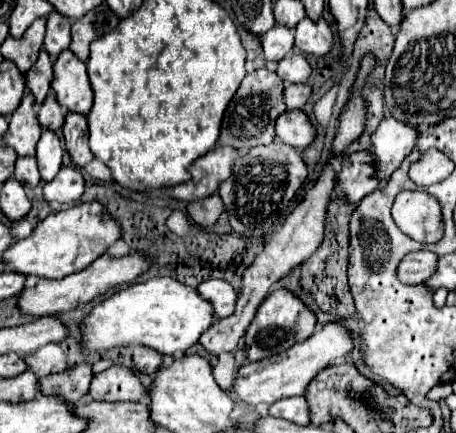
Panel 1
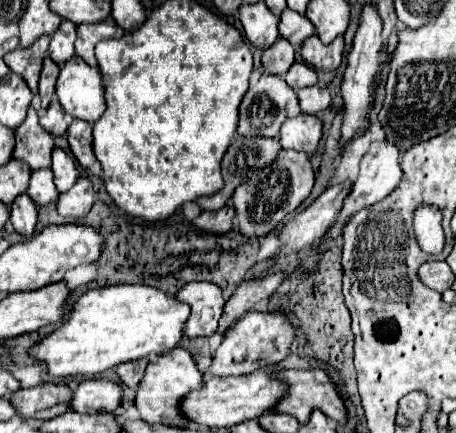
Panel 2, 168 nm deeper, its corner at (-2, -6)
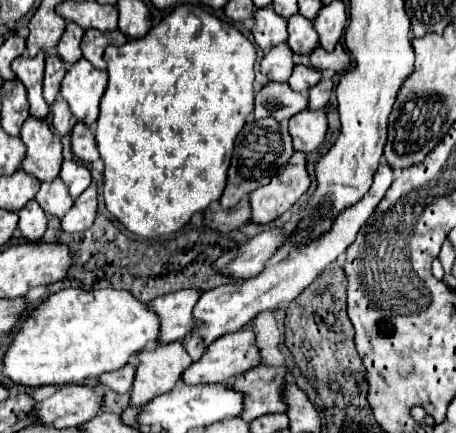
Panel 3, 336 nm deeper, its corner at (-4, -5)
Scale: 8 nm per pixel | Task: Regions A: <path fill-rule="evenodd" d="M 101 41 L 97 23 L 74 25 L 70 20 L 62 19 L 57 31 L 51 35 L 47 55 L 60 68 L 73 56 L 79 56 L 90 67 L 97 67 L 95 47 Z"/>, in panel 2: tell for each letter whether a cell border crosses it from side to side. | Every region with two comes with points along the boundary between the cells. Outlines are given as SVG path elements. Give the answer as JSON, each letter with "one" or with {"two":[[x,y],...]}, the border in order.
{"A":{"two":[[77,25],[74,40],[75,55]]}}

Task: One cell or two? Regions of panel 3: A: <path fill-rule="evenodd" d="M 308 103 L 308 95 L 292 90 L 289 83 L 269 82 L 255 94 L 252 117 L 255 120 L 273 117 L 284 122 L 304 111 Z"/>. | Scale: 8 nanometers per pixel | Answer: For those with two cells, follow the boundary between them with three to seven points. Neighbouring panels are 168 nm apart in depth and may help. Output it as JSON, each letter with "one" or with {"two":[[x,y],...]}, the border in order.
{"A":"one"}

